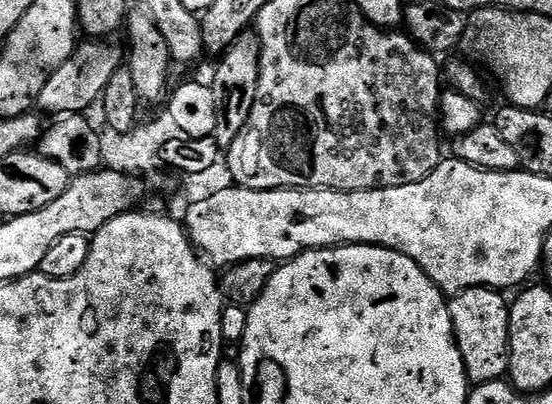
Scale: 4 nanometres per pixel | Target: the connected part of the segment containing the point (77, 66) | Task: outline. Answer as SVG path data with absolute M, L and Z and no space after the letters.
M82 40L75 45L72 56L48 76L44 88L40 88L36 106L43 115L65 116L68 114L86 114L93 102L101 99L108 82L124 66L124 50L113 46L110 40Z

